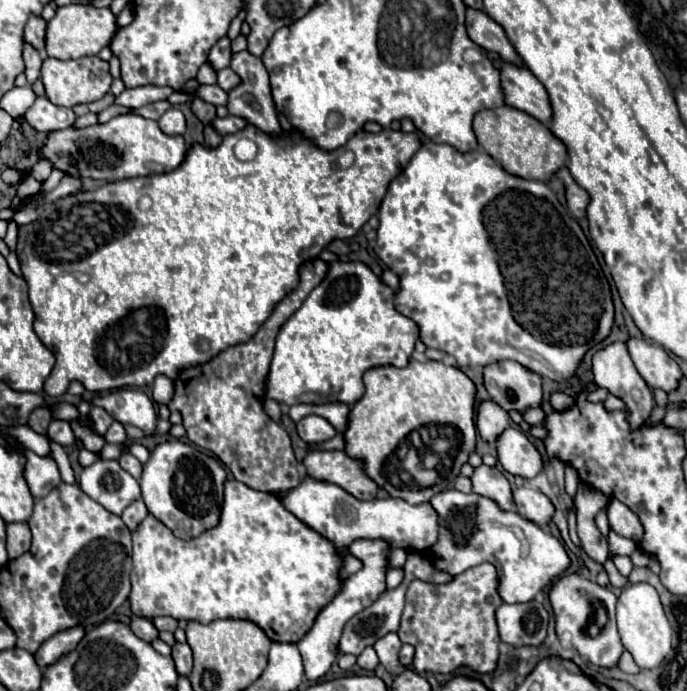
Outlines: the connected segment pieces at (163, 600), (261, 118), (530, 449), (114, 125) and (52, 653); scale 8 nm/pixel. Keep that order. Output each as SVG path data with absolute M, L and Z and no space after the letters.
M241 481L225 483L225 503L221 521L215 529L201 533L195 541L179 541L161 521L147 515L133 533L133 571L131 571L131 611L137 617L153 619L169 615L173 619L195 619L211 623L217 619L249 619L257 623L271 641L297 643L313 625L317 613L341 591L339 571L343 555L315 529L307 527L279 501L263 491L255 491Z
M239 51L239 53L231 55L229 67L243 79L243 83L239 87L229 91L229 101L227 101L229 113L245 119L247 123L253 123L257 129L263 129L265 133L275 133L275 129L281 129L281 125L277 121L277 109L275 109L273 97L271 97L267 69L265 69L261 57L255 57L249 51Z
M507 427L499 441L495 441L495 449L499 453L499 463L511 475L531 479L543 471L541 453L529 443L525 433L517 427Z
M119 115L107 123L95 123L83 129L67 127L49 131L47 141L37 149L37 157L53 165L53 169L79 179L115 181L139 175L169 173L181 165L187 145L181 135L169 137L161 133L157 121L141 115Z
M75 627L75 629L67 629L63 633L57 633L55 637L47 639L39 651L35 653L35 661L41 669L45 669L47 665L53 665L55 661L59 661L63 655L67 655L69 651L75 649L75 645L83 639L83 627Z

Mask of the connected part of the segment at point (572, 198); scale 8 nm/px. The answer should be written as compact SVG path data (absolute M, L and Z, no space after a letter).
M567 167L559 169L557 175L559 175L559 179L565 183L565 189L567 189L567 205L569 205L569 209L571 209L571 213L573 213L577 219L585 217L585 209L587 209L587 205L589 205L589 193L587 193L585 189L581 189L581 187L573 181L573 177L571 177L571 173L569 173Z

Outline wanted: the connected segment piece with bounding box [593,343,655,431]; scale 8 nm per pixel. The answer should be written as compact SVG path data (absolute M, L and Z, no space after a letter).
M613 343L613 345L609 345L607 349L595 353L595 357L593 357L593 377L595 377L595 385L597 385L597 387L607 389L611 395L619 397L619 399L625 403L625 407L627 407L627 411L629 411L629 417L627 417L629 427L631 427L633 431L639 429L639 427L645 423L645 419L649 417L649 413L653 411L655 399L653 399L653 391L651 391L651 389L647 387L647 383L639 377L637 369L635 369L635 365L633 365L633 361L631 361L631 357L629 357L627 345L625 345L625 343Z

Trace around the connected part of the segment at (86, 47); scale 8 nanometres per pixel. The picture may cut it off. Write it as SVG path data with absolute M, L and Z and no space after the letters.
M65 5L59 7L55 17L47 23L47 53L55 59L79 59L85 55L97 55L103 47L109 45L115 31L117 21L109 7L97 9L93 5Z

